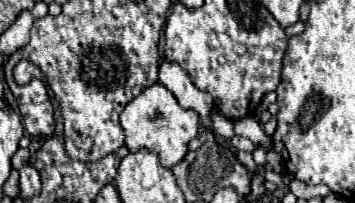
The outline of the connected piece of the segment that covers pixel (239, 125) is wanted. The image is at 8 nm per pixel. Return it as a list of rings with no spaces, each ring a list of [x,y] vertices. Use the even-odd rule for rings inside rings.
[[[253,117],[237,119],[237,121],[233,121],[233,125],[235,125],[235,133],[237,135],[249,137],[257,147],[263,147],[263,149],[271,147],[271,139],[265,135],[265,131],[261,129],[261,125]]]

